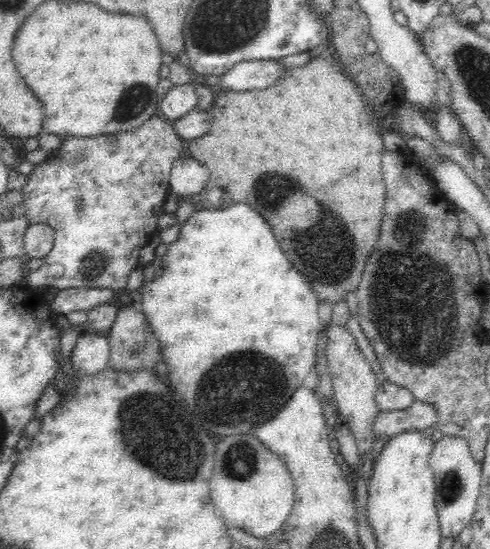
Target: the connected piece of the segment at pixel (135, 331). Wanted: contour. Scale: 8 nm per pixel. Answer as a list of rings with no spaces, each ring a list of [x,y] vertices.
[[[132,304],[118,308],[114,323],[104,333],[110,344],[109,362],[107,367],[112,371],[140,371],[140,369],[154,370],[160,361],[160,340],[156,338],[152,326],[143,311],[138,311]]]

